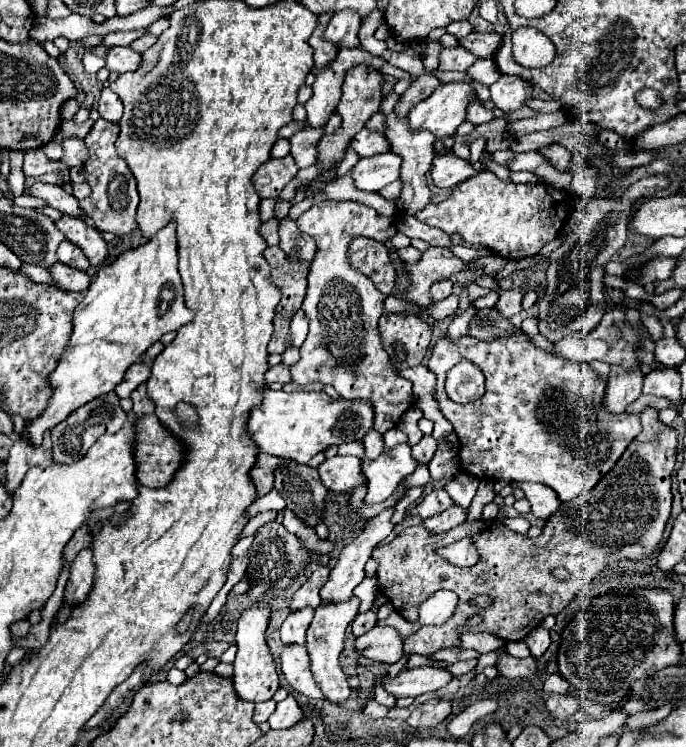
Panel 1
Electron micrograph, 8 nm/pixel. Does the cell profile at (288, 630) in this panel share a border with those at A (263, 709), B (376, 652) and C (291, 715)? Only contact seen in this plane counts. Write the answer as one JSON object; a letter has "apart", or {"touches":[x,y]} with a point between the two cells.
{"A":"apart","B":"apart","C":"apart"}

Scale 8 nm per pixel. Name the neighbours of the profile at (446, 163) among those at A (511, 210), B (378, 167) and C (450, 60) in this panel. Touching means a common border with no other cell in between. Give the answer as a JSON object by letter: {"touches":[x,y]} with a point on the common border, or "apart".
{"A":{"touches":[466,179]},"B":"apart","C":"apart"}

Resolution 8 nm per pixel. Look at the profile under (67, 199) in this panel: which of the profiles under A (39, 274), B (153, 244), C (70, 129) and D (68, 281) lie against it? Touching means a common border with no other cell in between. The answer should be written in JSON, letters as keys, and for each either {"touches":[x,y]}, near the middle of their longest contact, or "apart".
{"A":"apart","B":"apart","C":"apart","D":"apart"}

